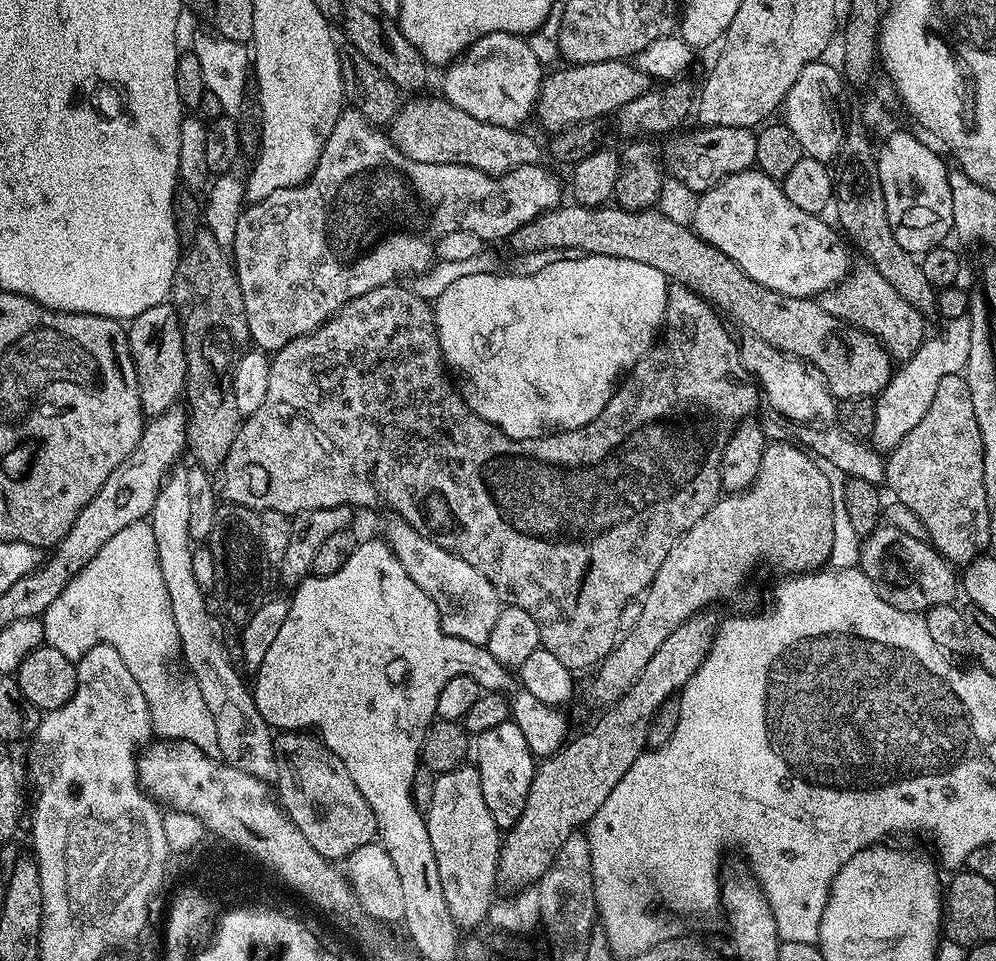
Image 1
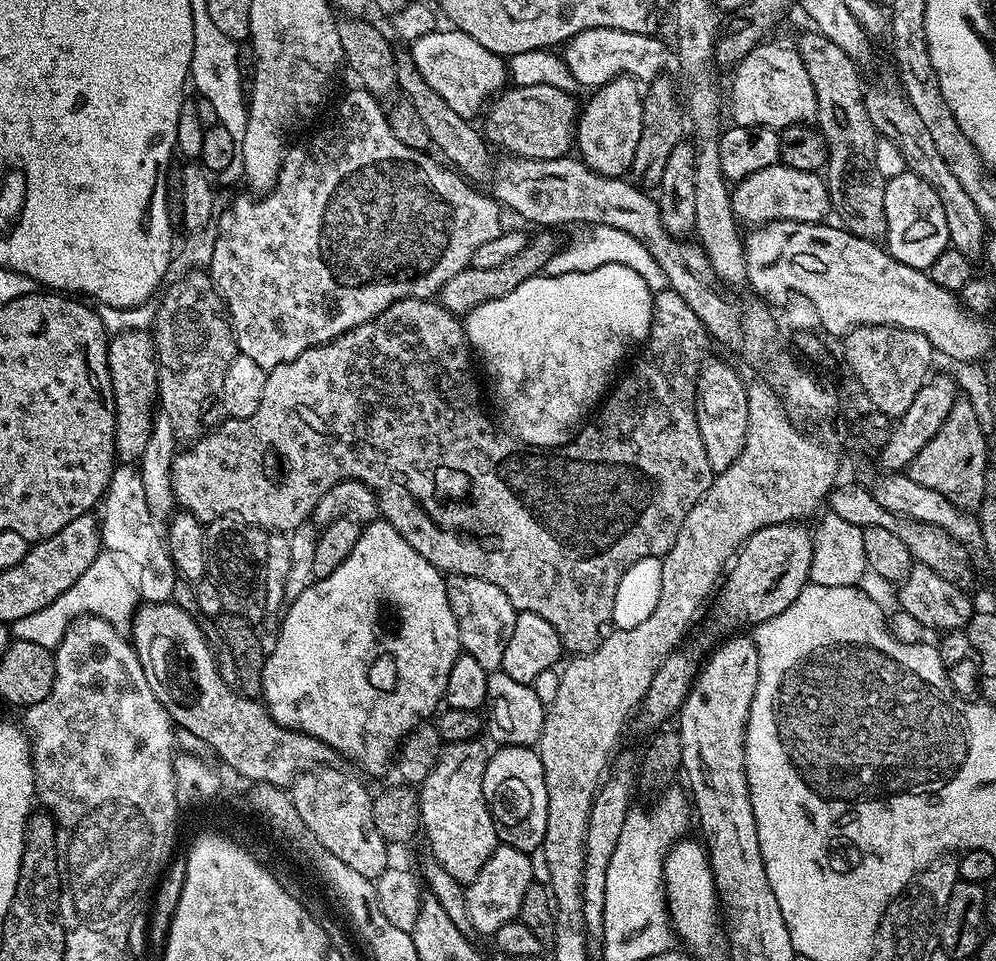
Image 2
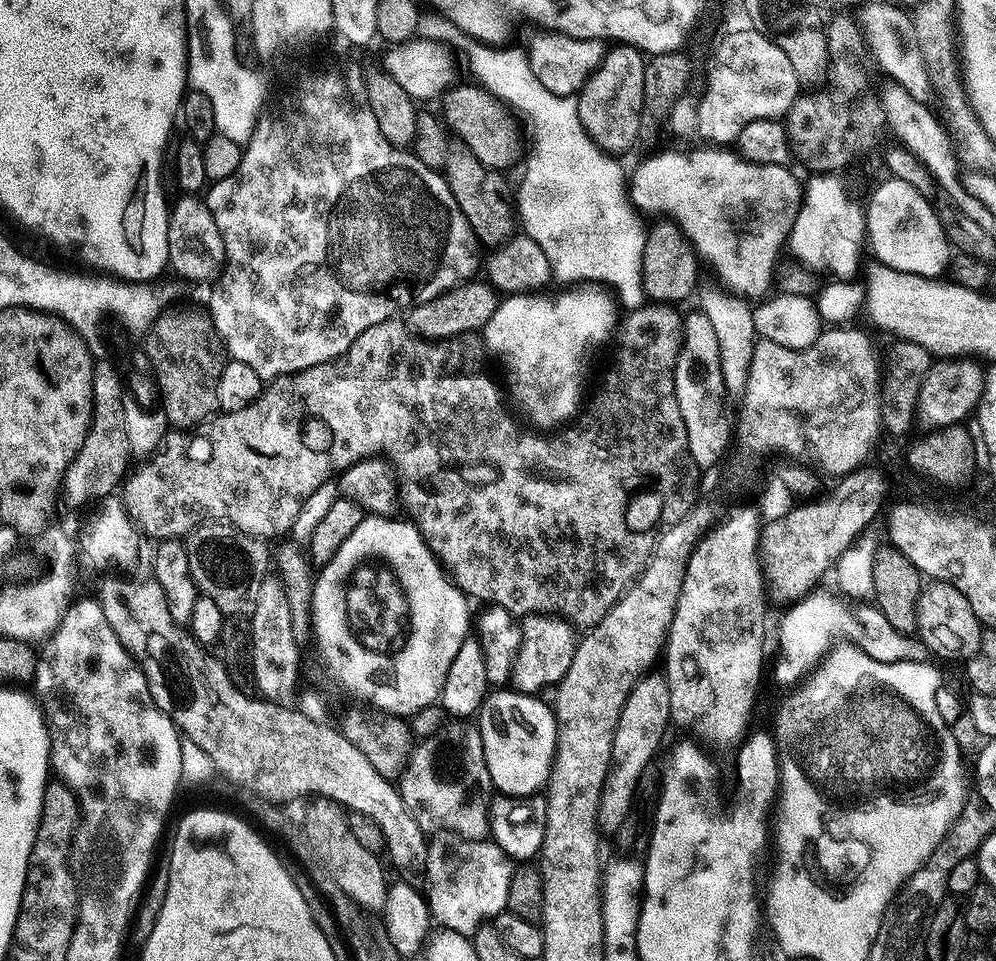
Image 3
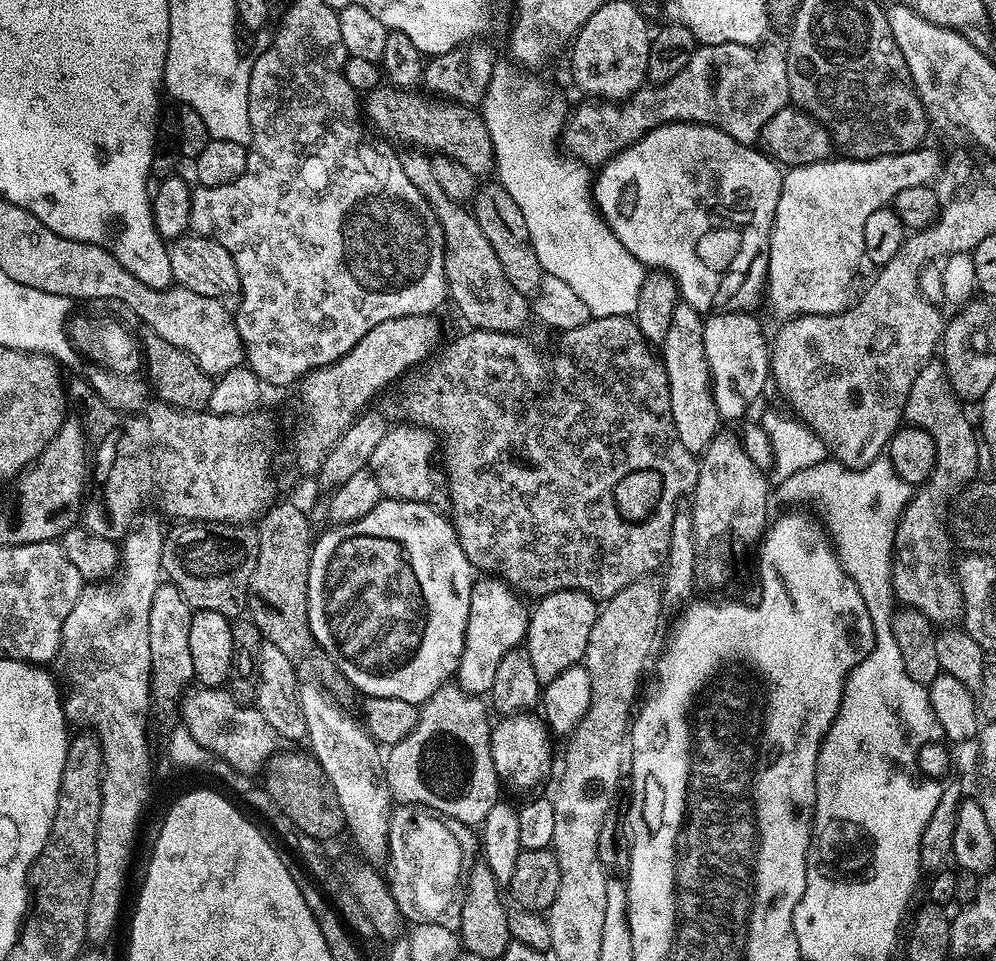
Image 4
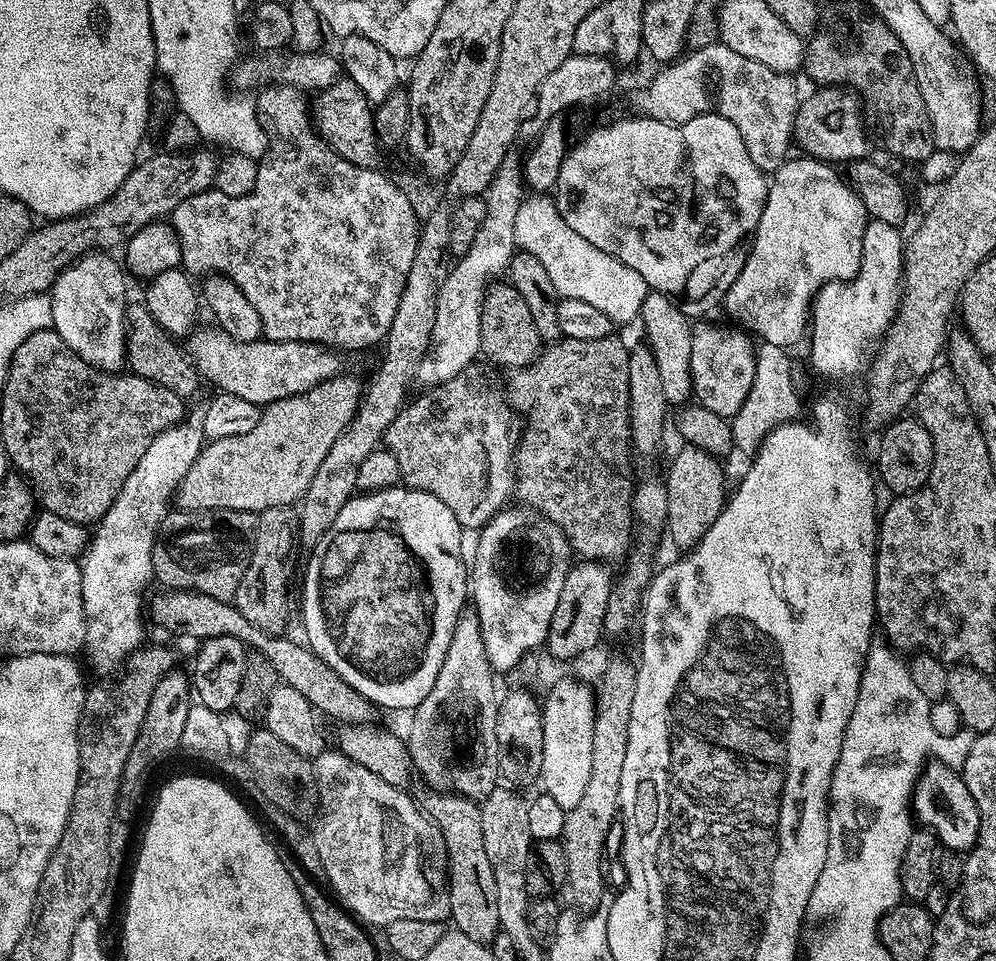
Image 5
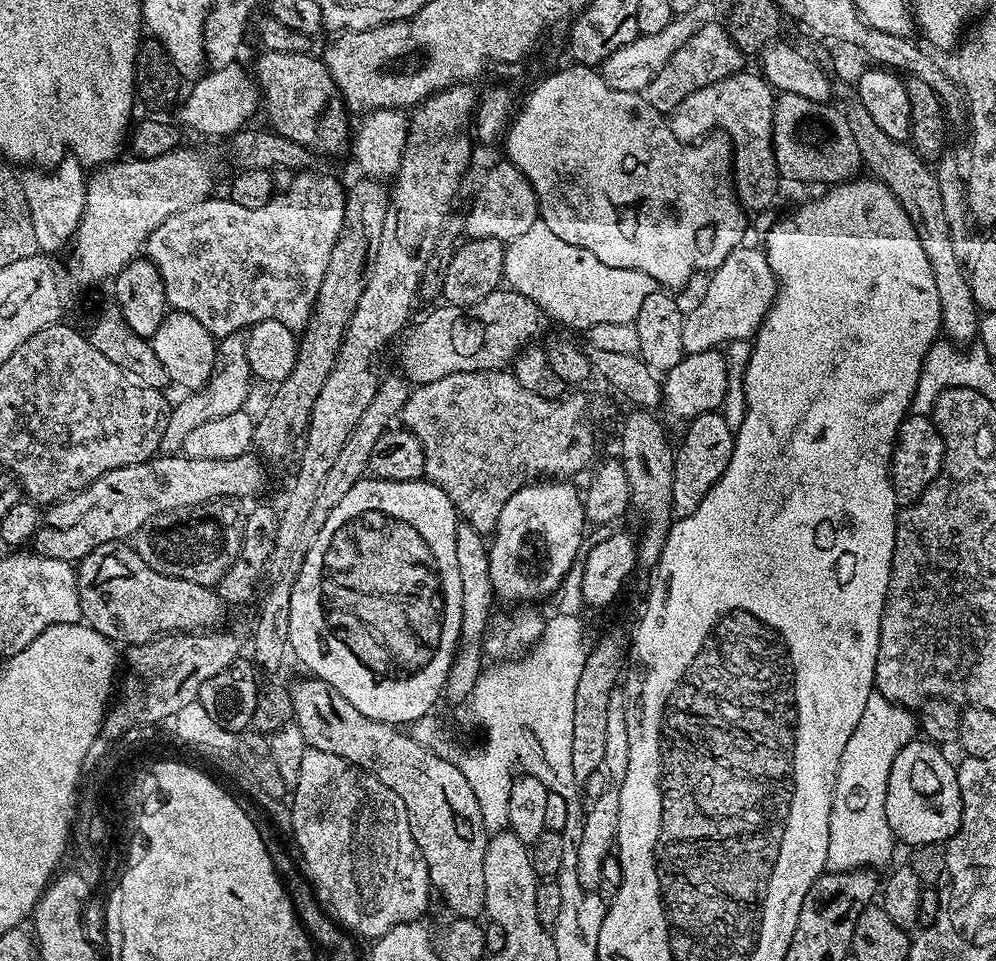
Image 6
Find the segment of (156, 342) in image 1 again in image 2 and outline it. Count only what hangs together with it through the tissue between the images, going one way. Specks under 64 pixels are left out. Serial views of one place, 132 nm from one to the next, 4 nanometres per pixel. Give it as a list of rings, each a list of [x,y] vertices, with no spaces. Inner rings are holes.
[[[130,330],[113,335],[108,342],[108,369],[116,403],[116,458],[121,465],[135,465],[146,450],[146,442],[150,442],[152,421],[160,394],[160,363],[156,360],[153,333],[148,330]]]

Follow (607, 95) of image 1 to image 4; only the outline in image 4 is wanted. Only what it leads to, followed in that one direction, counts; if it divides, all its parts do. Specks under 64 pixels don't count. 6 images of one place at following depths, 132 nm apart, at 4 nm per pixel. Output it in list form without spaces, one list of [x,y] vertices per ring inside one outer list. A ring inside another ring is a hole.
[[[377,86],[371,91],[367,93],[368,101],[365,99],[362,104],[362,112],[363,115],[366,117],[368,116],[367,123],[371,125],[373,124],[374,127],[377,128],[379,135],[383,137],[383,139],[389,141],[389,142],[397,142],[396,140],[401,140],[402,143],[408,144],[404,146],[415,146],[417,149],[420,150],[427,150],[429,153],[432,154],[439,154],[442,156],[449,156],[450,158],[454,158],[458,162],[462,164],[462,166],[466,166],[466,170],[470,170],[474,175],[476,175],[478,178],[484,178],[487,176],[484,176],[493,171],[494,168],[494,157],[492,155],[492,139],[490,138],[490,134],[486,130],[486,122],[484,121],[483,115],[475,107],[466,105],[466,104],[458,104],[450,100],[445,100],[443,98],[429,98],[427,95],[419,96],[419,91],[416,90],[399,90],[397,88],[393,88],[391,86]]]

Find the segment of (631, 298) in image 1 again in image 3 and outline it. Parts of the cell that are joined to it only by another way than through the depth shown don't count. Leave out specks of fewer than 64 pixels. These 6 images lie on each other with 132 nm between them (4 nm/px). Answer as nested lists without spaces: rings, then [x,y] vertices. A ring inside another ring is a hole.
[[[588,286],[577,288],[580,288],[577,292],[560,292],[557,296],[544,296],[548,294],[505,295],[497,303],[494,314],[482,329],[482,339],[487,351],[497,352],[504,359],[505,366],[508,367],[509,389],[507,388],[507,391],[510,396],[510,391],[512,391],[517,404],[515,407],[517,409],[520,407],[537,424],[533,425],[540,430],[555,429],[571,421],[577,415],[578,407],[582,402],[580,390],[584,382],[584,367],[588,364],[588,347],[591,346],[592,340],[602,339],[608,331],[611,333],[618,320],[617,305],[607,291],[593,290]]]

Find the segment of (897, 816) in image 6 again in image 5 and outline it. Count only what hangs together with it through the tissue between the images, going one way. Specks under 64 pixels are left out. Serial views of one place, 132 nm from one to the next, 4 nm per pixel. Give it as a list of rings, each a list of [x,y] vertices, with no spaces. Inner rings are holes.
[[[939,762],[925,763],[912,789],[910,812],[919,823],[920,820],[924,823],[921,825],[927,831],[936,835],[937,841],[947,851],[966,854],[976,845],[980,825],[978,806],[974,806],[974,798],[970,798],[970,790],[957,769],[947,768]]]

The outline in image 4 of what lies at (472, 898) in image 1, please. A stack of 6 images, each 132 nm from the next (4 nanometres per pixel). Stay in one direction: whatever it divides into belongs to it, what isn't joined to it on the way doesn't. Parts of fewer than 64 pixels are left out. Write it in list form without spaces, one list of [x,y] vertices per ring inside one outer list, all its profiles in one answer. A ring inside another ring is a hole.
[[[455,682],[444,684],[429,700],[419,705],[420,721],[402,742],[391,745],[384,756],[386,782],[393,801],[413,806],[427,806],[433,813],[449,821],[480,826],[490,808],[501,799],[502,785],[494,770],[492,757],[492,730],[488,724],[490,708],[481,697],[464,692]]]

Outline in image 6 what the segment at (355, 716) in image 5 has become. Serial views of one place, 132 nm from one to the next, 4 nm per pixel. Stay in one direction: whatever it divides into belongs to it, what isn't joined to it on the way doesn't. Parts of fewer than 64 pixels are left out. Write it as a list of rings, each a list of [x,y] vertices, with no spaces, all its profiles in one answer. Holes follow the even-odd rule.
[[[117,542],[115,544],[103,544],[95,548],[90,554],[86,554],[84,560],[79,561],[76,568],[76,589],[78,590],[78,602],[82,606],[82,620],[89,628],[95,630],[98,634],[102,634],[106,639],[112,641],[117,646],[131,646],[134,644],[145,644],[151,640],[157,640],[160,636],[167,636],[173,632],[198,632],[201,630],[212,630],[217,627],[216,624],[224,616],[226,605],[220,598],[219,591],[215,587],[207,588],[198,582],[186,582],[186,578],[174,578],[166,574],[158,574],[158,570],[150,570],[150,566],[146,566],[146,562],[142,562],[142,558],[136,552],[135,547],[128,542]]]

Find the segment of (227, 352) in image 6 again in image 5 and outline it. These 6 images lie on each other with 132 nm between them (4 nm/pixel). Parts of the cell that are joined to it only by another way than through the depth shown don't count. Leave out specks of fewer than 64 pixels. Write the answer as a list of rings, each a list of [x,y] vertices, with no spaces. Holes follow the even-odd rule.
[[[189,411],[174,427],[159,432],[150,442],[150,446],[146,446],[146,454],[138,458],[134,470],[130,470],[130,478],[126,478],[118,498],[114,498],[110,510],[106,510],[104,519],[95,525],[96,533],[94,531],[91,533],[80,564],[82,602],[86,618],[86,638],[82,652],[83,655],[88,655],[88,660],[96,672],[115,673],[128,659],[128,655],[145,643],[140,603],[144,600],[144,587],[147,586],[148,580],[153,579],[152,555],[156,535],[160,523],[170,511],[176,487],[182,478],[186,478],[186,470],[190,470],[190,466],[198,458],[205,443],[204,418],[199,411]]]

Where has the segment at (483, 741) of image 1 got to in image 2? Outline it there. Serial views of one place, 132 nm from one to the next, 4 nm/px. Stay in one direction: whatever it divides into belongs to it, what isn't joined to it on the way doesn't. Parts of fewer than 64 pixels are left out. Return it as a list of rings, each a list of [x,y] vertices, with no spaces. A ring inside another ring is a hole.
[[[506,744],[488,757],[482,778],[482,790],[492,811],[496,839],[514,850],[532,854],[543,845],[548,825],[548,795],[539,751],[522,744]]]

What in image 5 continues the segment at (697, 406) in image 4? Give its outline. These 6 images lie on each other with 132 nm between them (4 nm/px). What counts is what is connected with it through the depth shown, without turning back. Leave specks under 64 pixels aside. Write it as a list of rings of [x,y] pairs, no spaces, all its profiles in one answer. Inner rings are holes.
[[[649,290],[640,307],[639,323],[644,323],[646,343],[654,354],[658,366],[658,378],[662,378],[662,394],[669,405],[687,405],[693,399],[691,382],[691,338],[693,325],[684,315],[679,303],[663,292]],[[690,324],[690,325],[688,325]]]

